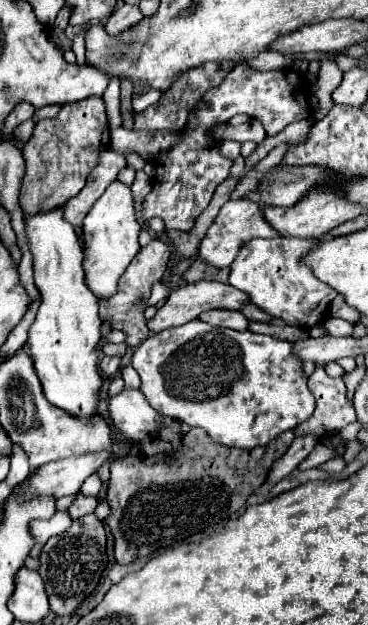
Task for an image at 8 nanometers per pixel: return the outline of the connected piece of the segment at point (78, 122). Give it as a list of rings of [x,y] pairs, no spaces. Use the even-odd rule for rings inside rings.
[[[100,96],[64,104],[56,118],[40,120],[36,124],[32,138],[22,150],[26,162],[26,174],[20,188],[20,208],[24,212],[24,220],[62,206],[86,186],[86,178],[98,162],[98,152],[104,138],[110,138],[110,130],[106,124],[104,100]],[[48,198],[52,198],[52,202],[46,202]]]

